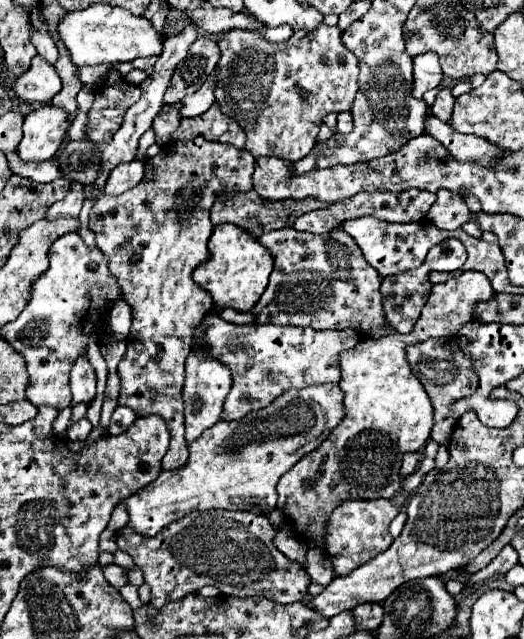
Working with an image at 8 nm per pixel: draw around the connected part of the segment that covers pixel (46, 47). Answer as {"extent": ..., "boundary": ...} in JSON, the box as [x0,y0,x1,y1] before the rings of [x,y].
{"extent":[30,27,58,65],"boundary":[[[32,27],[32,31],[30,31],[30,37],[32,37],[32,43],[36,45],[38,55],[42,55],[46,61],[50,61],[50,63],[54,65],[54,63],[56,63],[56,59],[58,59],[56,41],[54,41],[50,35],[44,35],[44,33],[36,31],[34,27]]]}

